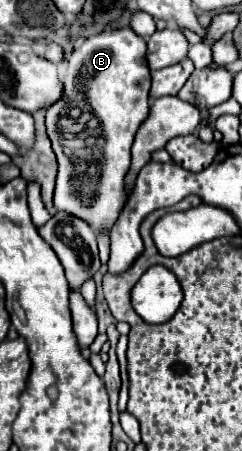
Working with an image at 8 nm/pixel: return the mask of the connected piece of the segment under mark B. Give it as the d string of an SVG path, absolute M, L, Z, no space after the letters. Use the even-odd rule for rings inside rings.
M132 28L104 30L90 36L76 48L68 60L68 70L64 78L64 100L46 110L46 130L52 140L52 148L58 156L58 178L54 192L54 206L64 212L72 212L92 224L94 230L110 228L122 206L126 204L124 194L124 174L130 168L130 148L136 128L148 116L150 108L150 70L144 64L146 42Z

